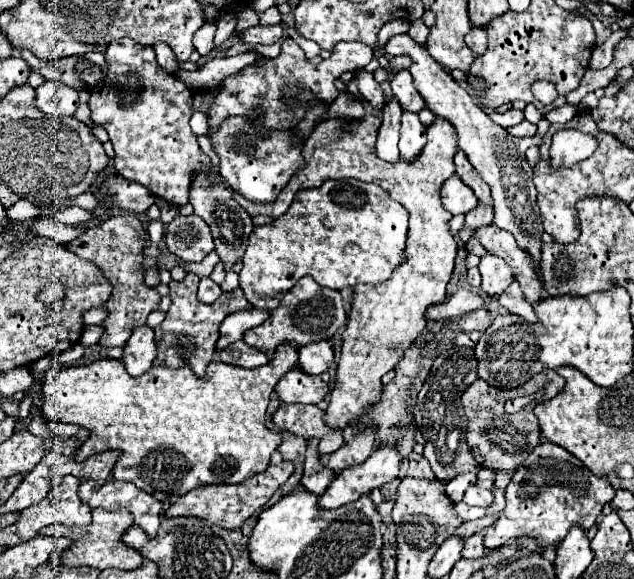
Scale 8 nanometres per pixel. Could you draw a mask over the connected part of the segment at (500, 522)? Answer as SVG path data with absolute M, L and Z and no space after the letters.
M540 442L506 486L506 508L502 516L484 530L484 546L500 548L510 544L508 540L522 536L534 536L542 546L558 544L572 524L590 530L590 526L596 524L602 506L612 500L614 492L612 484L608 484L608 476L594 476L576 456L558 444Z

